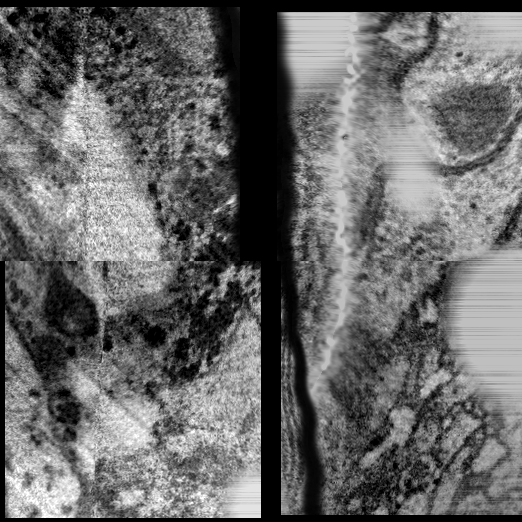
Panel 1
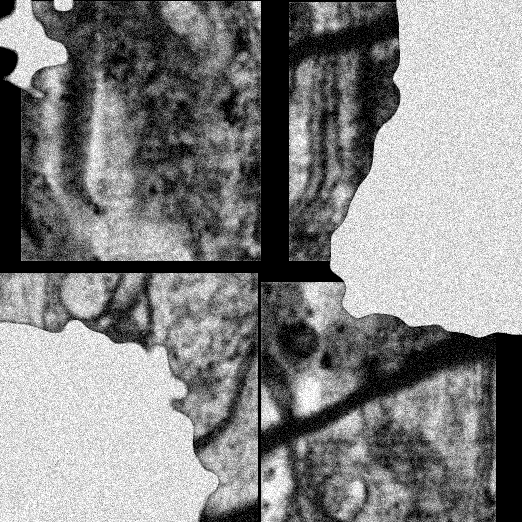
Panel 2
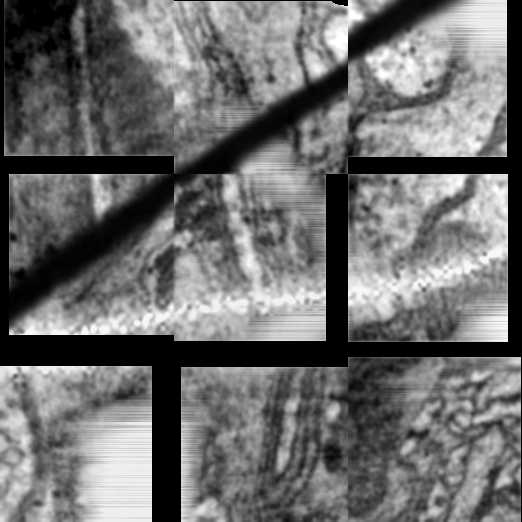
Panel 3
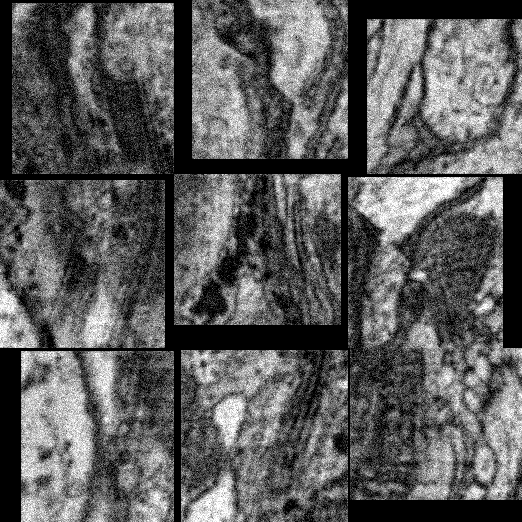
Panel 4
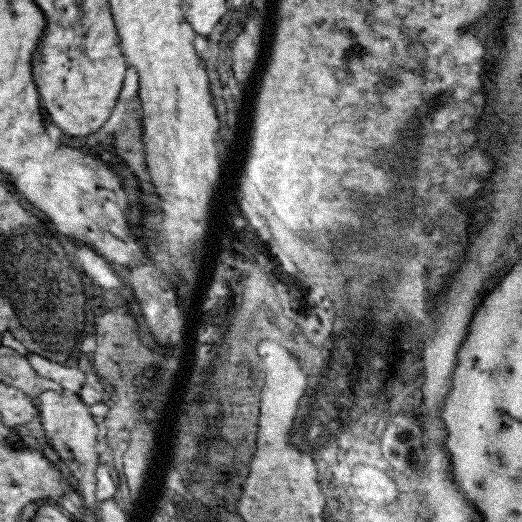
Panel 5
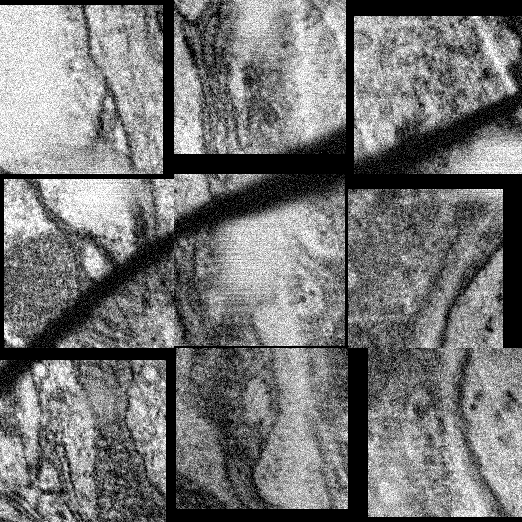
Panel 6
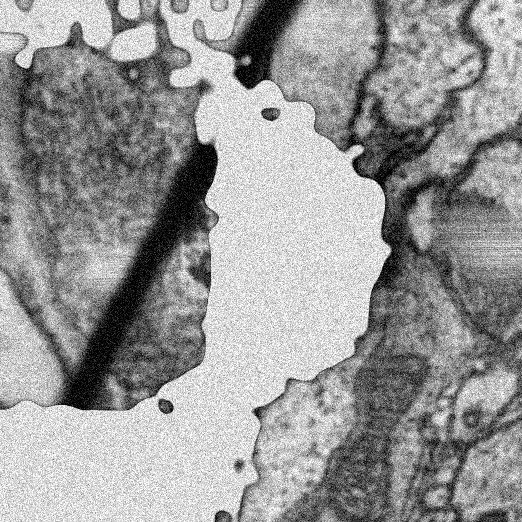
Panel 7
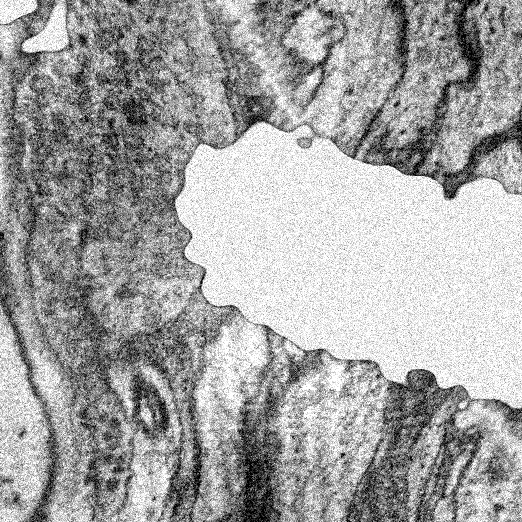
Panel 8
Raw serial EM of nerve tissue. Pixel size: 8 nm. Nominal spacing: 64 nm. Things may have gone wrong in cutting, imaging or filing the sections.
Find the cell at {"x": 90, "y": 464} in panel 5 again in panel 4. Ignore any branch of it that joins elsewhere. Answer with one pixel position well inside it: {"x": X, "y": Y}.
{"x": 506, "y": 434}

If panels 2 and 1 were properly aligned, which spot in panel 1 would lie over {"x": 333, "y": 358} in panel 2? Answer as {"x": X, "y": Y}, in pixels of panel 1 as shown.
{"x": 117, "y": 329}

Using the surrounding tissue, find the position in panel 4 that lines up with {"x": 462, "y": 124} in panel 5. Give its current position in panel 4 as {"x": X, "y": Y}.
{"x": 88, "y": 144}

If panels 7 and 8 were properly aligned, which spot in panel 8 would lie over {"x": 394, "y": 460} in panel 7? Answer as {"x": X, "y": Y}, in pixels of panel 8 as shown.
{"x": 413, "y": 475}

